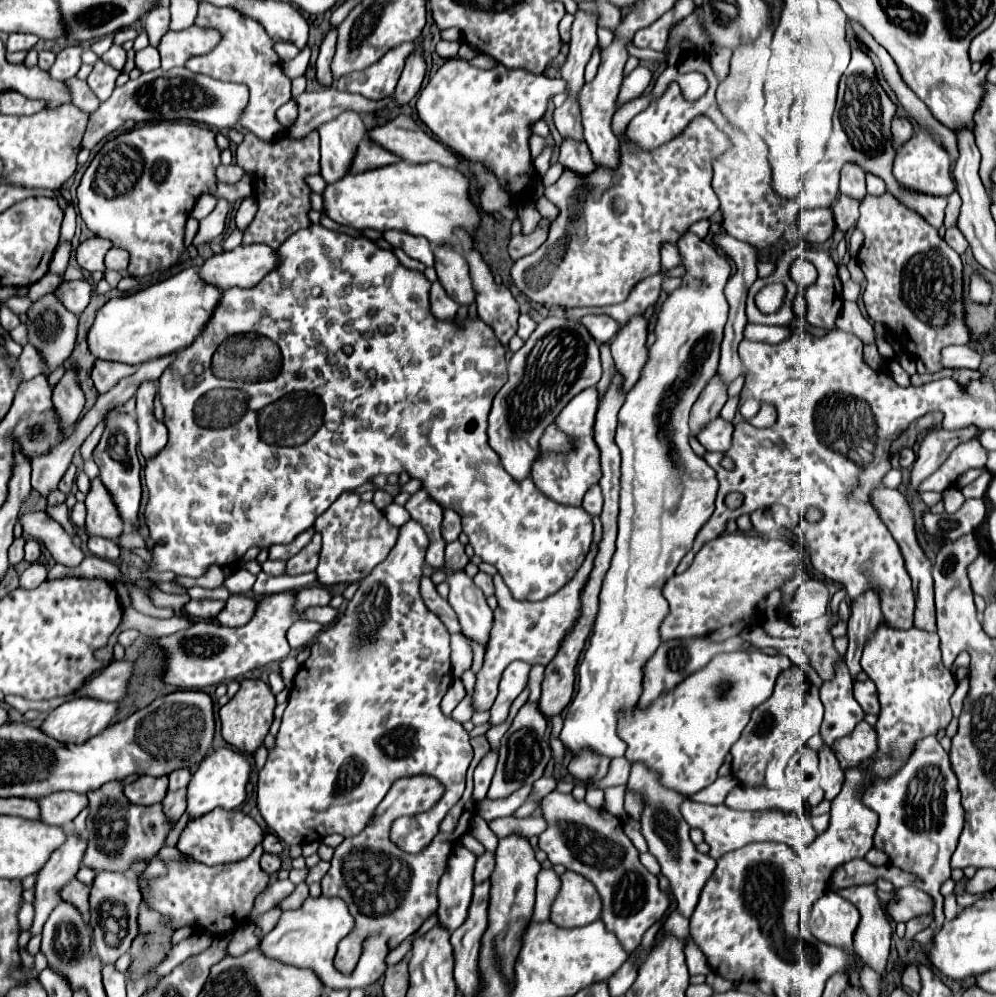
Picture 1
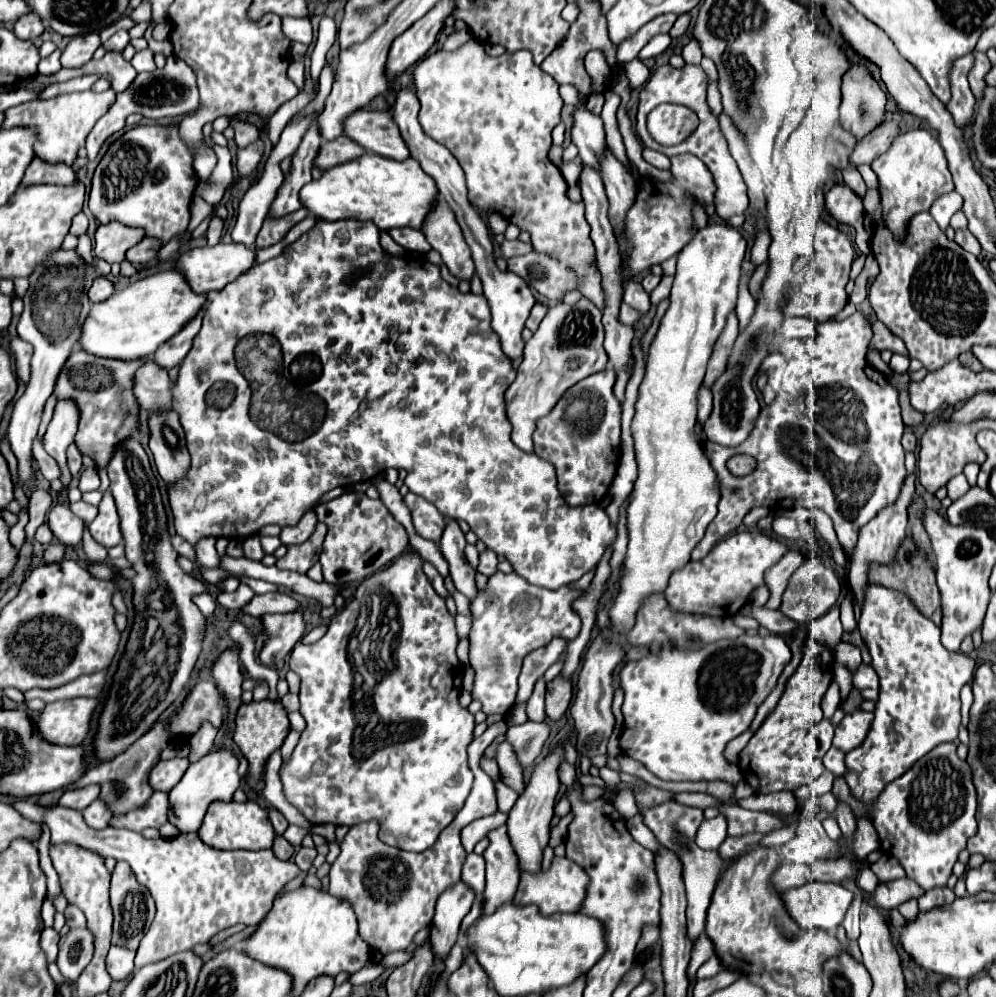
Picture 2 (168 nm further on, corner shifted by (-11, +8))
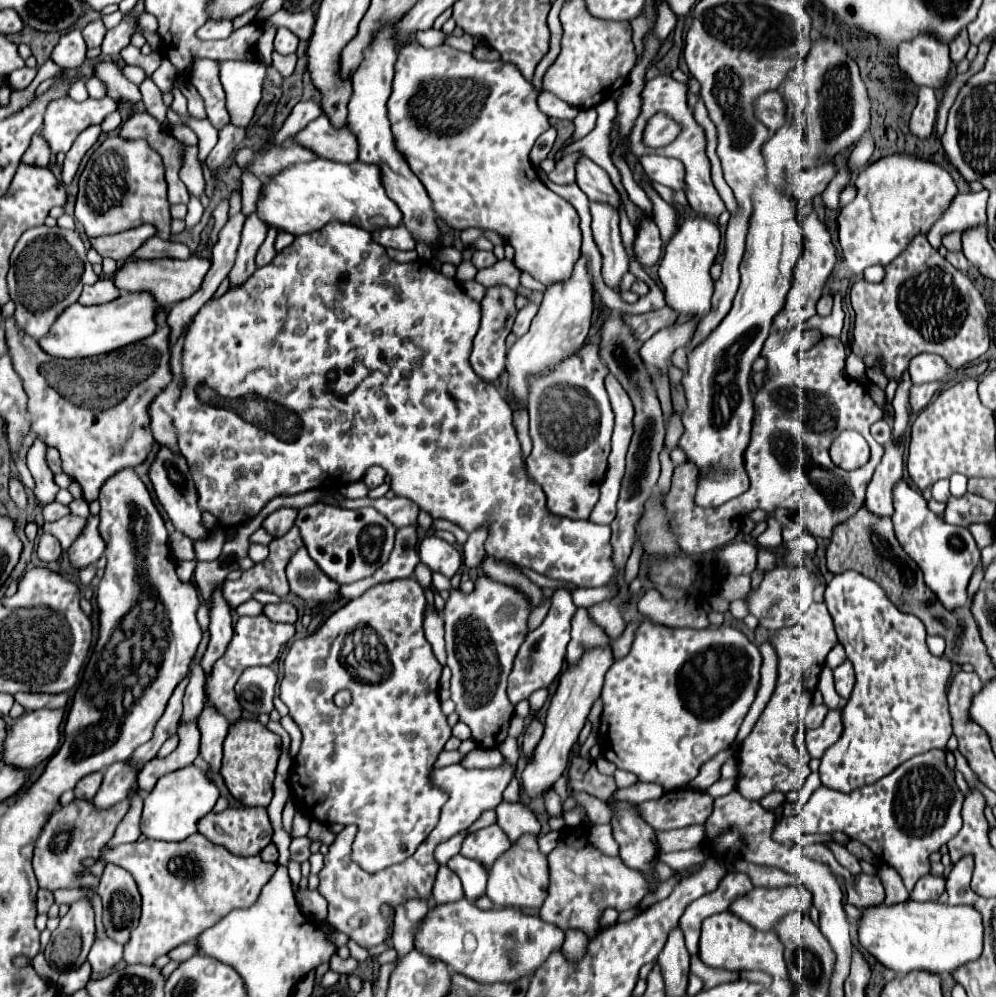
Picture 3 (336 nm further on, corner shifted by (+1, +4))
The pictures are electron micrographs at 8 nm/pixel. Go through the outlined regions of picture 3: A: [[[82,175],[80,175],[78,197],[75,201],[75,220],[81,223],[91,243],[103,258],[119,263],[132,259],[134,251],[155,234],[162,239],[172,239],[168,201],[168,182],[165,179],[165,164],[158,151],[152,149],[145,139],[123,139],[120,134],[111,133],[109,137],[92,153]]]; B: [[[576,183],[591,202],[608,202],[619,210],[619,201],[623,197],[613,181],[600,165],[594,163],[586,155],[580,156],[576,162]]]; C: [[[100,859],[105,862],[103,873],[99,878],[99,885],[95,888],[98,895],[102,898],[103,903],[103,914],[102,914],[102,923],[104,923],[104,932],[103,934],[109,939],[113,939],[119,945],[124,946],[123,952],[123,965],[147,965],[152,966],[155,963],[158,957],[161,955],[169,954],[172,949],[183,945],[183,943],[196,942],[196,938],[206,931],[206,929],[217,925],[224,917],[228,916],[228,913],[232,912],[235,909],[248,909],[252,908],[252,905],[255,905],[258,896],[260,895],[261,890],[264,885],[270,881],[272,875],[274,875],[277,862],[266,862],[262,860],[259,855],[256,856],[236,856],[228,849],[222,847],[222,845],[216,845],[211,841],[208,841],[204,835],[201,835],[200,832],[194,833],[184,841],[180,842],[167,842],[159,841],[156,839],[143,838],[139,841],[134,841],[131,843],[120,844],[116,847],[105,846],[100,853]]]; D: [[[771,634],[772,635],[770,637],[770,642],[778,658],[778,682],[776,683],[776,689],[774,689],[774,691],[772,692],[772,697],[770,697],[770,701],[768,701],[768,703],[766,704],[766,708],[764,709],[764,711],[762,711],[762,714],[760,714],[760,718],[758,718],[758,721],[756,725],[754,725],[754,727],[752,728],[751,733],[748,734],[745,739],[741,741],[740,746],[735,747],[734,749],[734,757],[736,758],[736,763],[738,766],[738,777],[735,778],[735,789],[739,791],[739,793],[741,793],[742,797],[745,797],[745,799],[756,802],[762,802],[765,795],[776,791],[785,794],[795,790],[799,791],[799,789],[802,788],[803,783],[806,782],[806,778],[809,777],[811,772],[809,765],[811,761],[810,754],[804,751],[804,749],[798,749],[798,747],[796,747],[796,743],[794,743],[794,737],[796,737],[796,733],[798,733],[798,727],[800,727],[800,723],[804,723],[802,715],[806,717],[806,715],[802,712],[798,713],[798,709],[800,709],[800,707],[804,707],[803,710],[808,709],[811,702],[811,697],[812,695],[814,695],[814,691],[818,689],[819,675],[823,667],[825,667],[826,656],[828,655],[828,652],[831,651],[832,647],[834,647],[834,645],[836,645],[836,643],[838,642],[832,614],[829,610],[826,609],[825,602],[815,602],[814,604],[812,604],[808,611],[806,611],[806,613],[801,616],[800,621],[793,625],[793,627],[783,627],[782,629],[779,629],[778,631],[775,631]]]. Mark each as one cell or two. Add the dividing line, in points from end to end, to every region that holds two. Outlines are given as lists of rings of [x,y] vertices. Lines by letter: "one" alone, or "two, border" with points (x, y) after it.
A: two, border (156, 233), (155, 228), (151, 224), (145, 223), (114, 234), (102, 234), (89, 238)
B: one
C: two, border (105, 864), (111, 862), (121, 866), (133, 879), (140, 895), (137, 924), (122, 945)
D: one

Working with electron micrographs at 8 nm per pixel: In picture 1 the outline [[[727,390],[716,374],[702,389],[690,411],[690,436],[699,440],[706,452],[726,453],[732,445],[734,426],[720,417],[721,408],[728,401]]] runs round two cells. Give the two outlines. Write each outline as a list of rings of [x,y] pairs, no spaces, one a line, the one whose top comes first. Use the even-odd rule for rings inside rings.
[[[716,374],[710,379],[709,384],[702,389],[701,395],[695,401],[688,419],[690,436],[698,437],[705,426],[711,421],[718,419],[721,408],[728,401],[727,386],[721,382],[721,378]]]
[[[719,416],[705,426],[696,439],[705,447],[706,452],[726,453],[732,445],[733,430],[732,423]]]

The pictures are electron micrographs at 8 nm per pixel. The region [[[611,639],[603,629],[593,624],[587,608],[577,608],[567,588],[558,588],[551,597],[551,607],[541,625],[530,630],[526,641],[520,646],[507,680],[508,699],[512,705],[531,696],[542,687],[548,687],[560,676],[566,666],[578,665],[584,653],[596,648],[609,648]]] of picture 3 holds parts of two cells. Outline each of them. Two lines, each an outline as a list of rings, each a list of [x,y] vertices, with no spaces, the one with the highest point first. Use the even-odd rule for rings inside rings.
[[[558,588],[551,597],[551,607],[546,618],[542,620],[540,626],[530,630],[513,663],[513,669],[507,680],[508,699],[512,705],[518,705],[534,691],[550,686],[555,677],[563,672],[566,667],[567,646],[571,638],[572,618],[575,618],[576,610],[577,606],[574,605],[569,590]]]
[[[577,608],[575,618],[571,623],[571,638],[565,657],[566,666],[578,665],[584,653],[596,648],[609,648],[611,639],[603,633],[603,629],[593,624],[587,613],[587,608]]]

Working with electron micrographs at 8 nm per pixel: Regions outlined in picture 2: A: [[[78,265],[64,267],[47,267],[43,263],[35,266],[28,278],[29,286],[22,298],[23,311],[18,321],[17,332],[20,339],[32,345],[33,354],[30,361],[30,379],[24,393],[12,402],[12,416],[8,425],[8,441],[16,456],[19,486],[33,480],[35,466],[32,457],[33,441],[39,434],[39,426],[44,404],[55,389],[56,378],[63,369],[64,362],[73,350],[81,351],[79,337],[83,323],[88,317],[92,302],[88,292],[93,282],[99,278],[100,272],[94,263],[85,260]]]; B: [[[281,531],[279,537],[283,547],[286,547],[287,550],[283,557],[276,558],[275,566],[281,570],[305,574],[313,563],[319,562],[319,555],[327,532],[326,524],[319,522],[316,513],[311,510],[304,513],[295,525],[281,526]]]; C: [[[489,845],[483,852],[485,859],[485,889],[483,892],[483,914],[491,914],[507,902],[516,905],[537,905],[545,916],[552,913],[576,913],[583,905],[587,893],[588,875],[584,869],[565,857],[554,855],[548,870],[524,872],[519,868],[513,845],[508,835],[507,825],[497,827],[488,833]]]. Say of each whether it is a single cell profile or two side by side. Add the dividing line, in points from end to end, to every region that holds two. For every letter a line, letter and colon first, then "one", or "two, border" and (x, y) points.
A: one
B: two, border (318, 521), (315, 524), (314, 531), (308, 538), (286, 547)
C: two, border (521, 871), (516, 887), (511, 902)

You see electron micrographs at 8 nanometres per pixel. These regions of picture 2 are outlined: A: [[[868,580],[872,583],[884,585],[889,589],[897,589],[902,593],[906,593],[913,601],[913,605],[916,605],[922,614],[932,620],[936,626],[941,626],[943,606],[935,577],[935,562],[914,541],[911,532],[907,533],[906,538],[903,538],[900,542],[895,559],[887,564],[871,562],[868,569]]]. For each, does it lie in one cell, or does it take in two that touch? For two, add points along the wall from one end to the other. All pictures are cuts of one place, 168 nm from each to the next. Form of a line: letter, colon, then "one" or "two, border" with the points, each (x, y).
A: one

